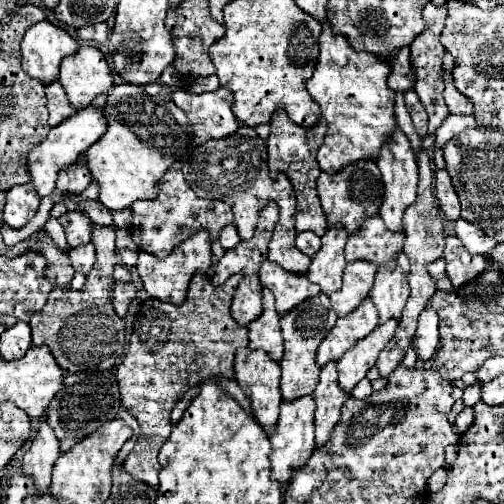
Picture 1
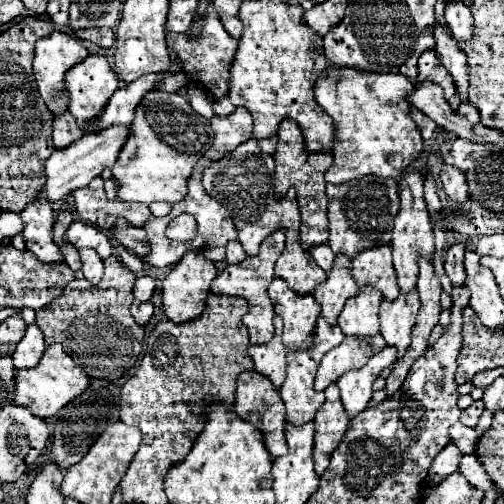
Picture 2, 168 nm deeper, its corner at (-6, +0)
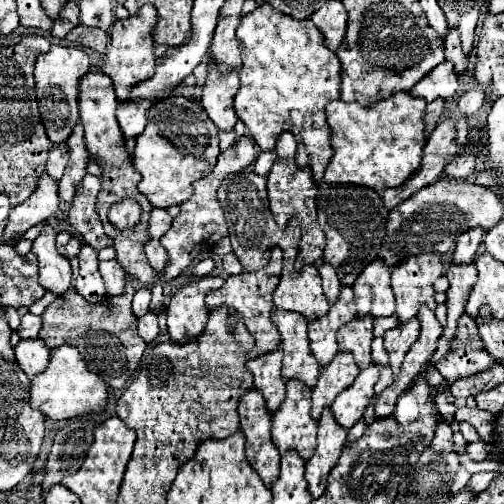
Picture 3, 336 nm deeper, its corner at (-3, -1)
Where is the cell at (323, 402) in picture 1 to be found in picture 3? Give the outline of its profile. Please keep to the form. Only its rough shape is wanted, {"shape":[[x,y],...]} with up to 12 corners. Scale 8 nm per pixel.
{"shape":[[332,411],[318,425],[316,455],[306,463],[308,491],[316,499],[346,445]]}

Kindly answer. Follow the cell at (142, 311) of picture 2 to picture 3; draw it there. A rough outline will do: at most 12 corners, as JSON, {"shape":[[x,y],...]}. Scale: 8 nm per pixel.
{"shape":[[154,313],[138,319],[138,333],[146,343],[160,335]]}

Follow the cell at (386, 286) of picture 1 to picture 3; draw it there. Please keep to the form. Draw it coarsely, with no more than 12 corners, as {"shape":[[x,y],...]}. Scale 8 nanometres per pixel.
{"shape":[[418,319],[384,333],[394,379],[404,355],[420,337]]}

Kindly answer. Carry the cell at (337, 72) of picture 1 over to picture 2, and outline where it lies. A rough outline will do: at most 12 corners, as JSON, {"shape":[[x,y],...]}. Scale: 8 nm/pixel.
{"shape":[[329,66],[331,184],[397,178],[423,152],[413,82]]}

